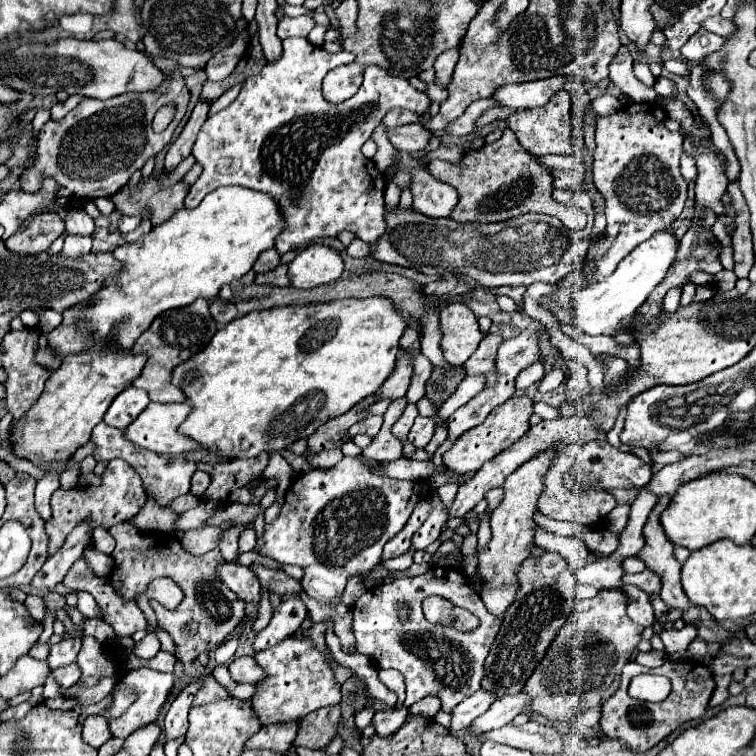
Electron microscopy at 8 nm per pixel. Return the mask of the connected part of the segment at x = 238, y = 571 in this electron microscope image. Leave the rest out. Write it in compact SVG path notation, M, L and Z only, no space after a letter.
M221 561L215 569L215 575L241 599L259 601L261 585L259 585L257 577L249 571L249 567L241 567L241 565L231 563L231 561Z

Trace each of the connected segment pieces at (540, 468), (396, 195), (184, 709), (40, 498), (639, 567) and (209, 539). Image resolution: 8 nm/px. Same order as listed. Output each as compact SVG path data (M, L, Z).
M559 447L547 449L545 453L539 453L537 459L529 459L525 461L521 467L517 467L507 479L505 479L505 495L503 501L499 503L497 509L493 509L491 513L491 531L493 537L491 541L485 545L485 549L479 555L479 569L481 569L481 579L485 583L489 583L491 587L503 585L503 583L515 583L515 569L517 565L531 555L533 547L535 547L535 521L533 515L537 511L537 501L543 493L543 479L545 479L545 471L549 471L549 461L553 461L551 457L555 457L555 453L559 451Z
M389 180L386 185L384 201L387 209L394 209L399 204L401 195L401 189L394 183L393 180Z
M197 681L197 685L189 685L189 689L185 689L185 693L179 693L175 697L175 701L171 703L171 707L163 719L163 733L165 733L167 741L173 741L173 739L179 739L185 735L187 713L193 703L193 693L197 693L199 687L201 687L201 681Z
M49 471L45 473L45 477L41 481L37 481L37 489L35 489L35 507L37 513L47 521L51 517L51 507L49 507L49 497L53 495L53 491L59 487L59 475Z
M636 556L626 558L623 561L622 566L624 571L629 574L642 572L646 568L643 561Z
M223 525L223 527L201 527L197 531L187 531L181 539L181 545L185 547L185 551L193 553L193 555L203 555L211 549L217 547L217 541L221 537L221 531L227 529L229 525Z

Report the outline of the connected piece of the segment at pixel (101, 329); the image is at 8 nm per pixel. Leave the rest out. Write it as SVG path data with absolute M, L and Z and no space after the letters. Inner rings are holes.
M219 187L209 193L195 209L179 209L169 221L151 229L149 235L139 243L125 243L113 251L113 255L125 265L119 277L111 277L105 287L93 295L93 305L85 311L81 329L93 331L95 345L101 345L111 327L119 323L115 333L115 343L121 349L131 349L137 337L153 323L157 315L169 309L185 307L195 299L213 299L225 283L239 281L247 271L251 271L257 257L263 249L273 249L273 241L285 229L285 217L281 217L281 207L261 191L245 189L245 187Z

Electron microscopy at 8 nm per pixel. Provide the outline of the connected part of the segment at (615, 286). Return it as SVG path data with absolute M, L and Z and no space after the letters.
M657 231L649 241L643 241L617 265L617 269L601 283L585 287L573 295L573 317L575 327L589 335L613 335L619 323L631 317L651 295L651 291L667 277L669 269L675 263L679 249L679 239L669 231Z

